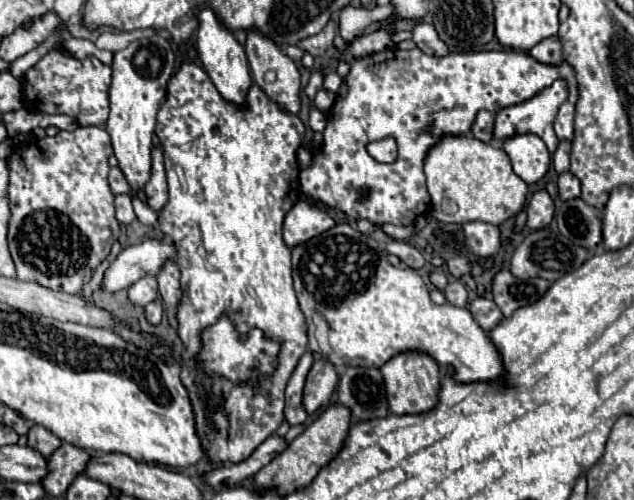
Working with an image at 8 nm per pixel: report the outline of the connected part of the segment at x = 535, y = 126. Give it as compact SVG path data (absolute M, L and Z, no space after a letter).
M554 80L548 88L540 90L536 96L532 96L530 100L524 100L520 104L514 104L514 106L508 106L508 108L502 108L498 114L496 114L496 126L494 126L494 136L498 140L504 140L508 136L514 136L514 134L526 134L526 132L532 132L532 134L538 134L544 144L548 146L550 154L556 150L558 146L558 138L554 134L554 118L556 118L556 112L560 108L560 104L568 98L568 84L566 80Z

